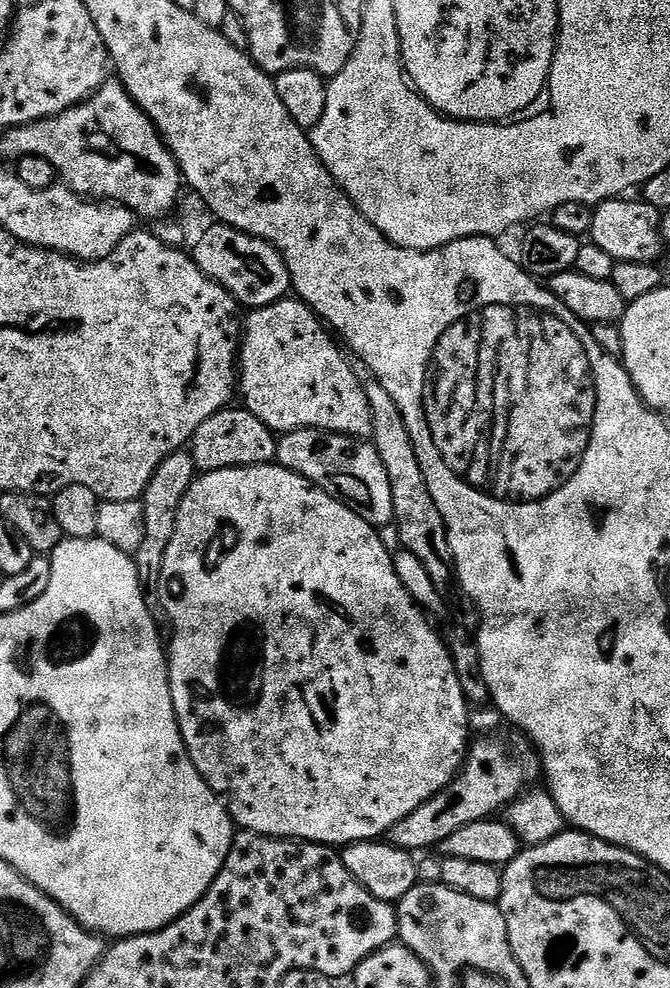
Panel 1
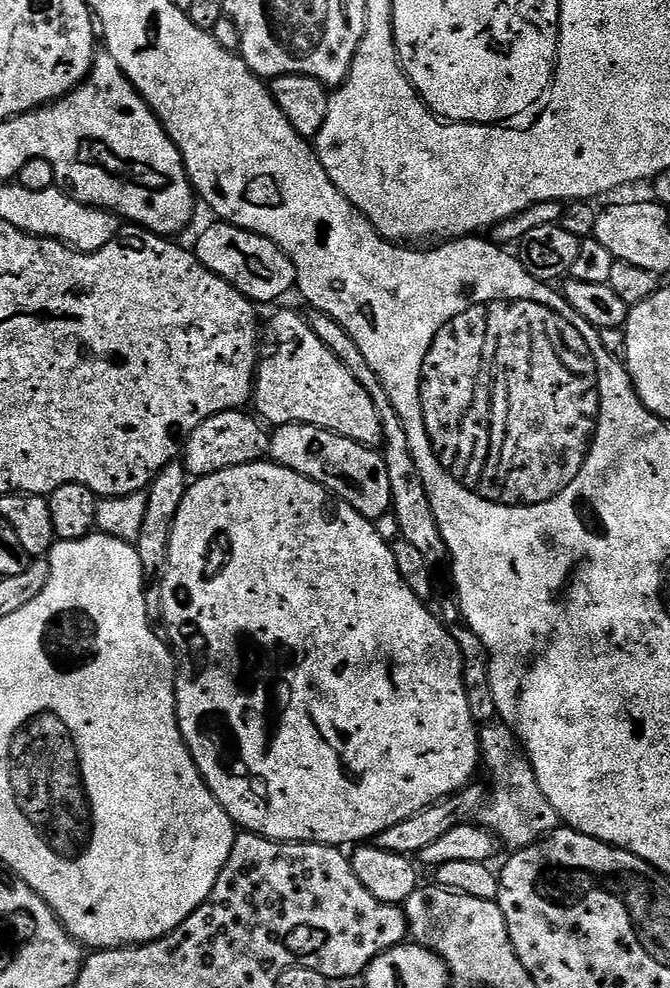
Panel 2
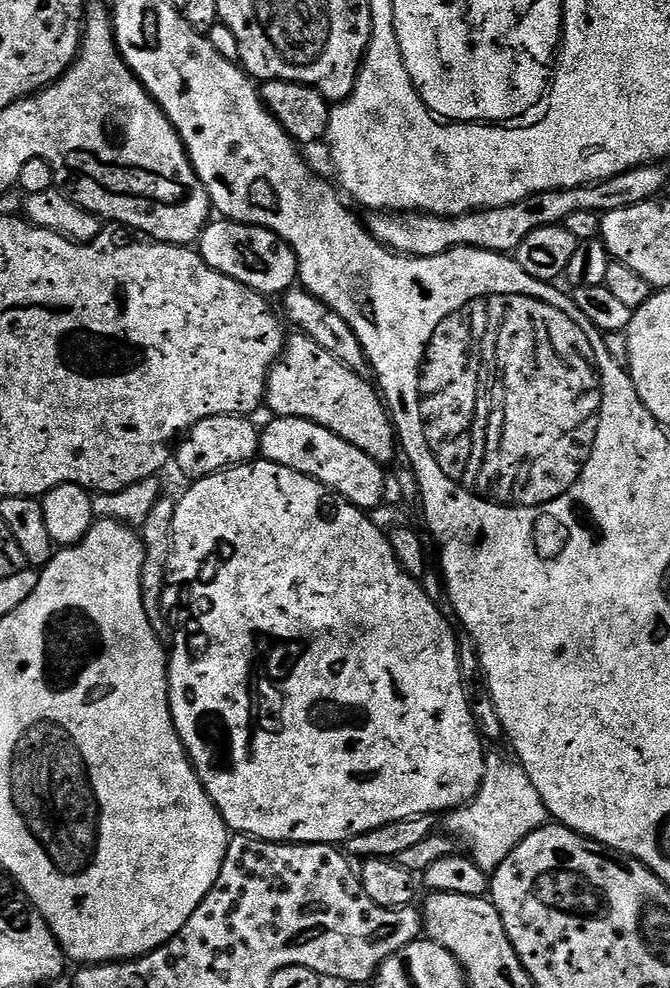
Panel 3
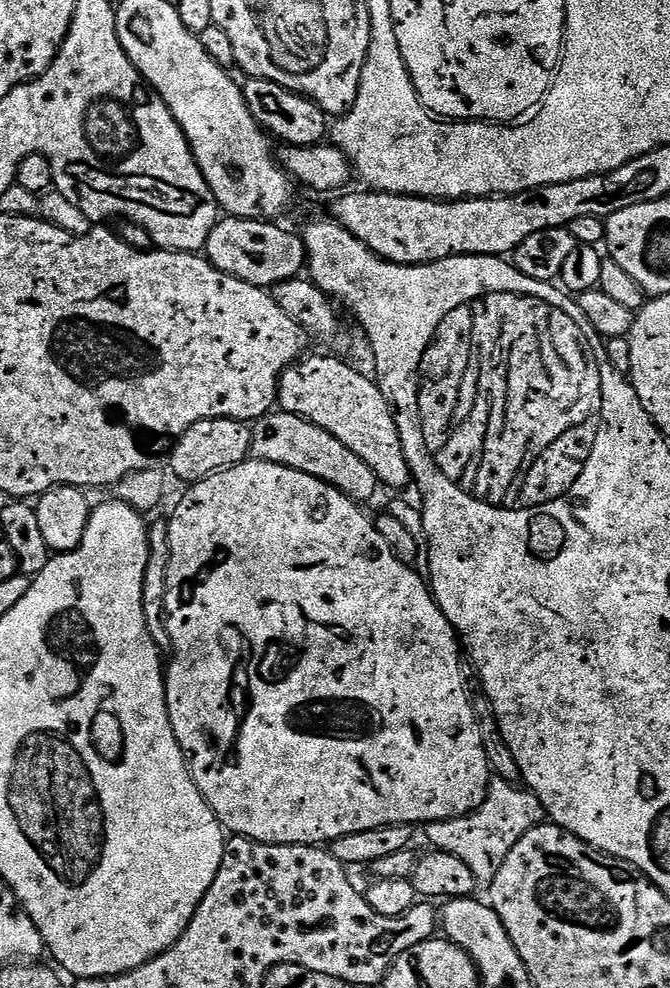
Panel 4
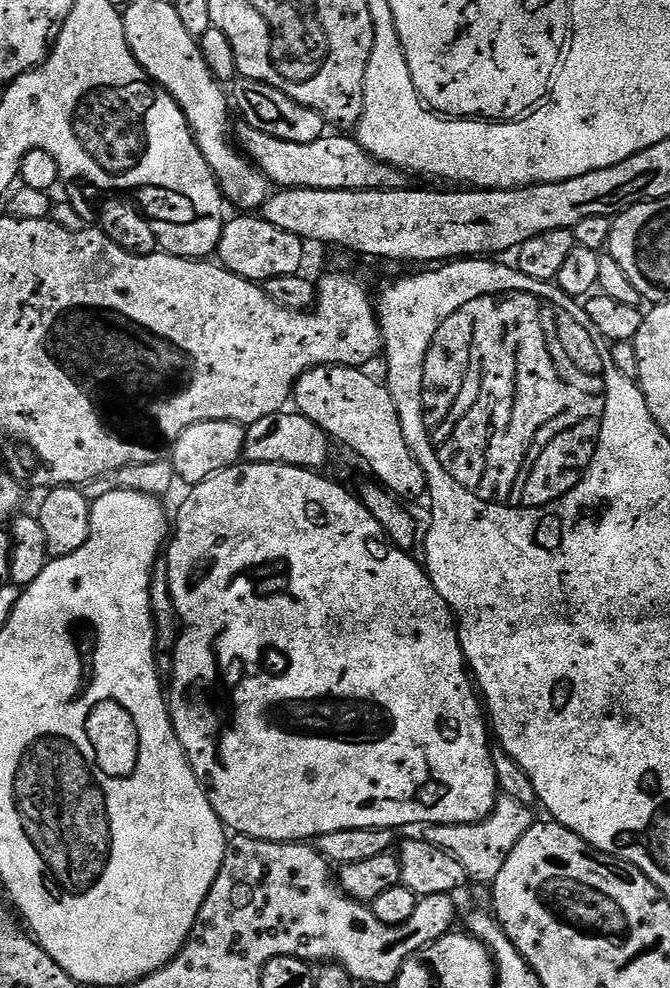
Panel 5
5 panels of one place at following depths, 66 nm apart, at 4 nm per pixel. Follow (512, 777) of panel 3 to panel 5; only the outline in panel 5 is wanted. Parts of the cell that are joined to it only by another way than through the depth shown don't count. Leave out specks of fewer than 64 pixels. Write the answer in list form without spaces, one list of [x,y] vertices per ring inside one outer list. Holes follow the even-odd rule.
[[[501,795],[496,801],[496,808],[485,819],[477,824],[429,824],[423,829],[423,839],[429,840],[443,852],[449,852],[458,858],[462,870],[466,870],[471,883],[491,886],[498,878],[502,866],[506,866],[506,858],[510,858],[510,850],[518,846],[522,834],[530,830],[534,823],[533,809],[514,802],[508,796]]]

